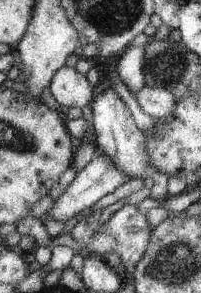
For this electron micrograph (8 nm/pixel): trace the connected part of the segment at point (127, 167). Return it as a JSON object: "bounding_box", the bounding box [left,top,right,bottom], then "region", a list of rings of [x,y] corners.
{"bounding_box":[87,88,168,199],"region":[[[112,88],[97,91],[94,100],[90,103],[87,113],[91,122],[93,141],[99,147],[99,153],[107,156],[123,173],[130,178],[151,179],[154,184],[151,189],[151,197],[161,199],[168,195],[166,173],[160,172],[159,168],[152,166],[148,160],[146,150],[146,135],[135,126],[133,116],[127,105]]]}

